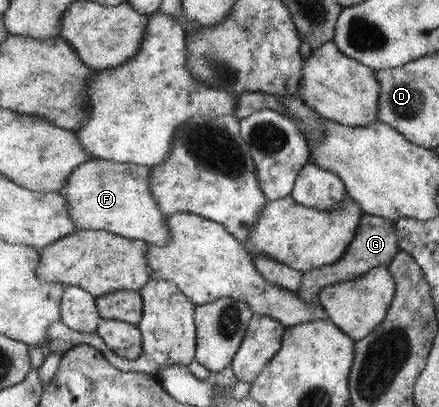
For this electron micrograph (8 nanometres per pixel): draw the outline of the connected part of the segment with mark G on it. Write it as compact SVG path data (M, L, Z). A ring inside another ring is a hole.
M364 213L354 241L350 243L346 255L338 262L335 262L335 264L305 272L303 274L301 288L299 288L297 295L307 307L311 307L313 311L318 311L320 309L318 297L324 289L335 284L356 280L377 266L389 266L398 253L398 250L397 230L395 230L393 222L389 219Z

